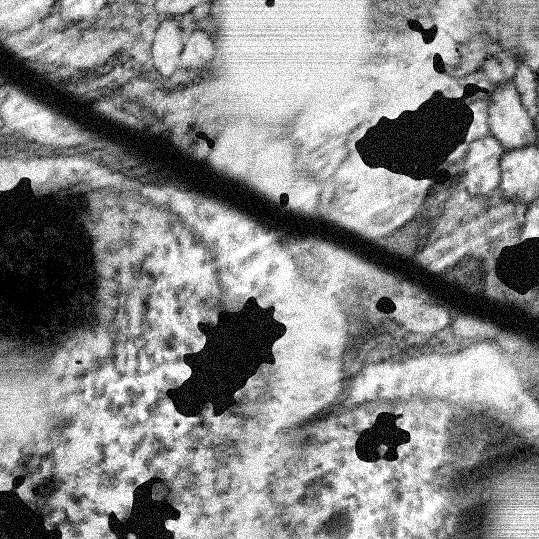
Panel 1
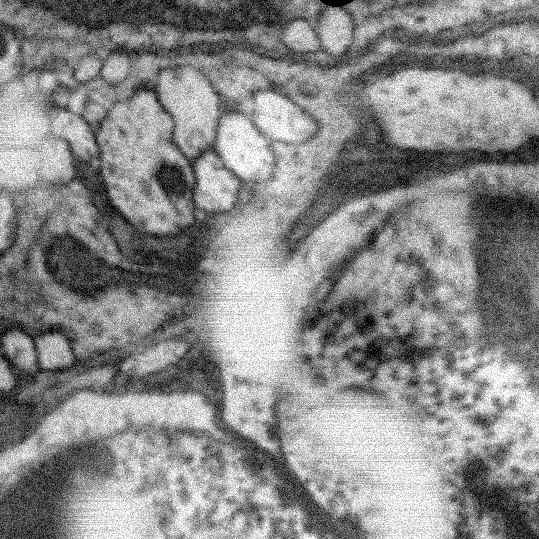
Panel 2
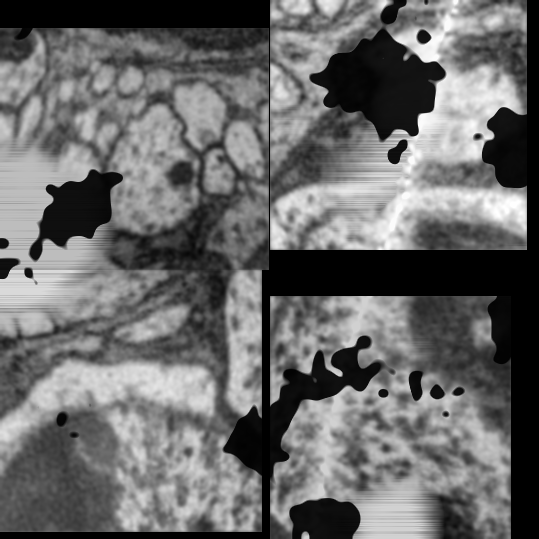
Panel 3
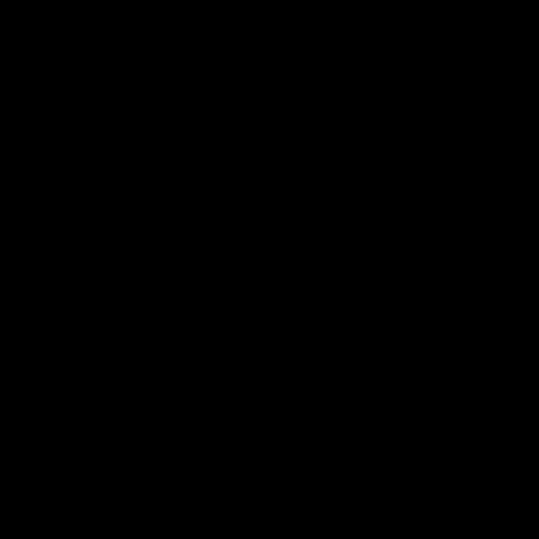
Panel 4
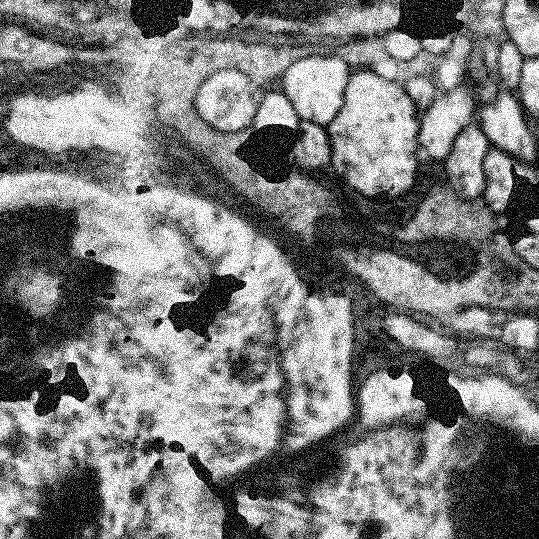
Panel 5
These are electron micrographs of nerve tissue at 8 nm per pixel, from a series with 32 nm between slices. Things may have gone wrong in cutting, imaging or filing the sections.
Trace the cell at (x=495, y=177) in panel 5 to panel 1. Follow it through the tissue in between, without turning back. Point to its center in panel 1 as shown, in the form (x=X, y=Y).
(x=526, y=174)

